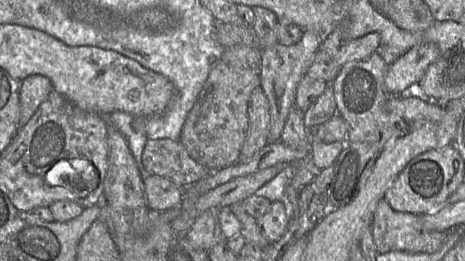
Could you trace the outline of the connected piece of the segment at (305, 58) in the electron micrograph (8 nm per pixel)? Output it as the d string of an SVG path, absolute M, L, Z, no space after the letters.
M303 30L300 41L285 46L276 43L261 49L261 83L260 86L268 100L270 112L270 126L268 143L278 141L289 112L295 105L296 89L307 72L314 56L320 50L322 39L313 31Z

